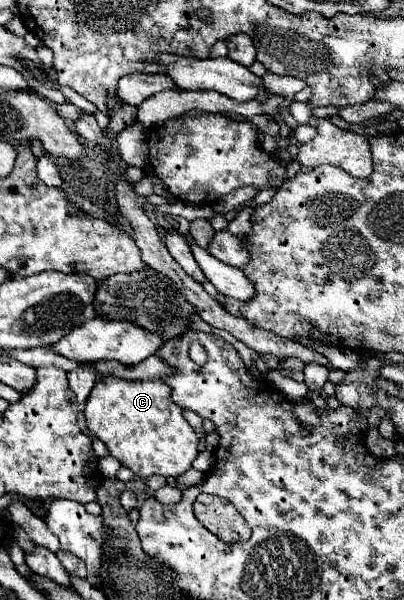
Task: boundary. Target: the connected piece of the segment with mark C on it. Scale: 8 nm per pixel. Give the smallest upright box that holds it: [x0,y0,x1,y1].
[85,374,199,478]

